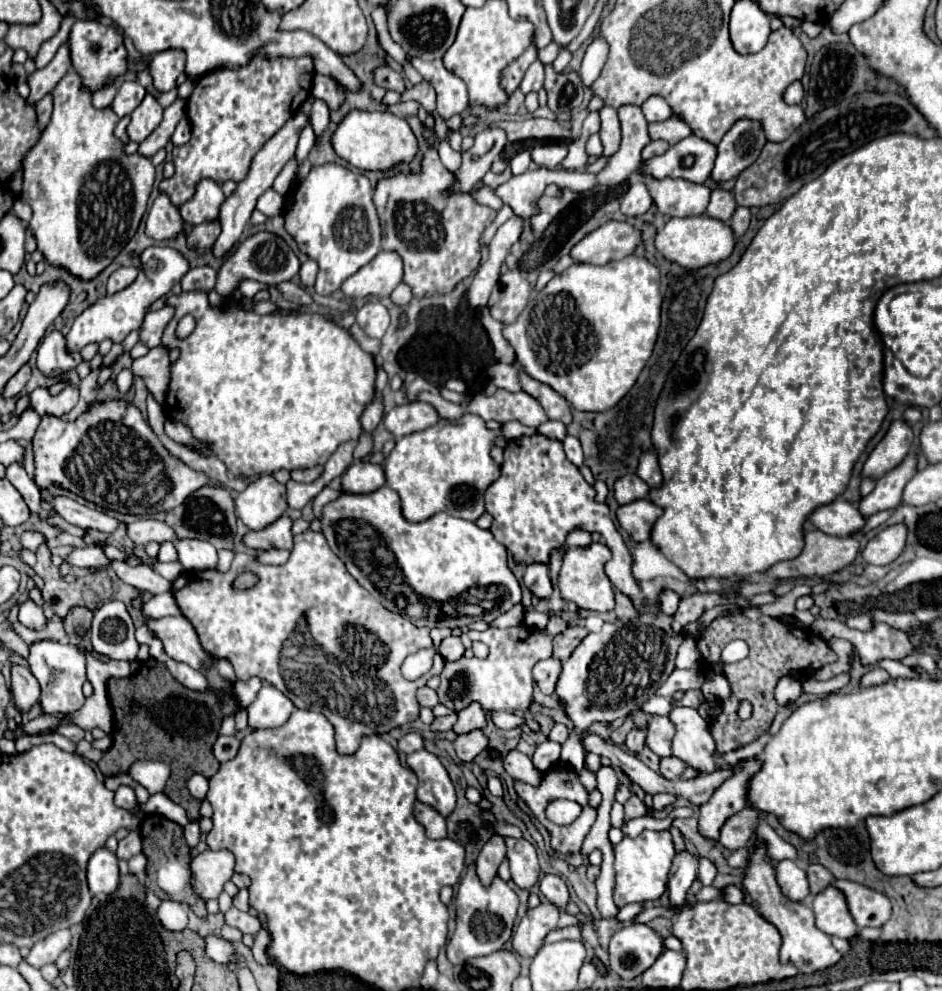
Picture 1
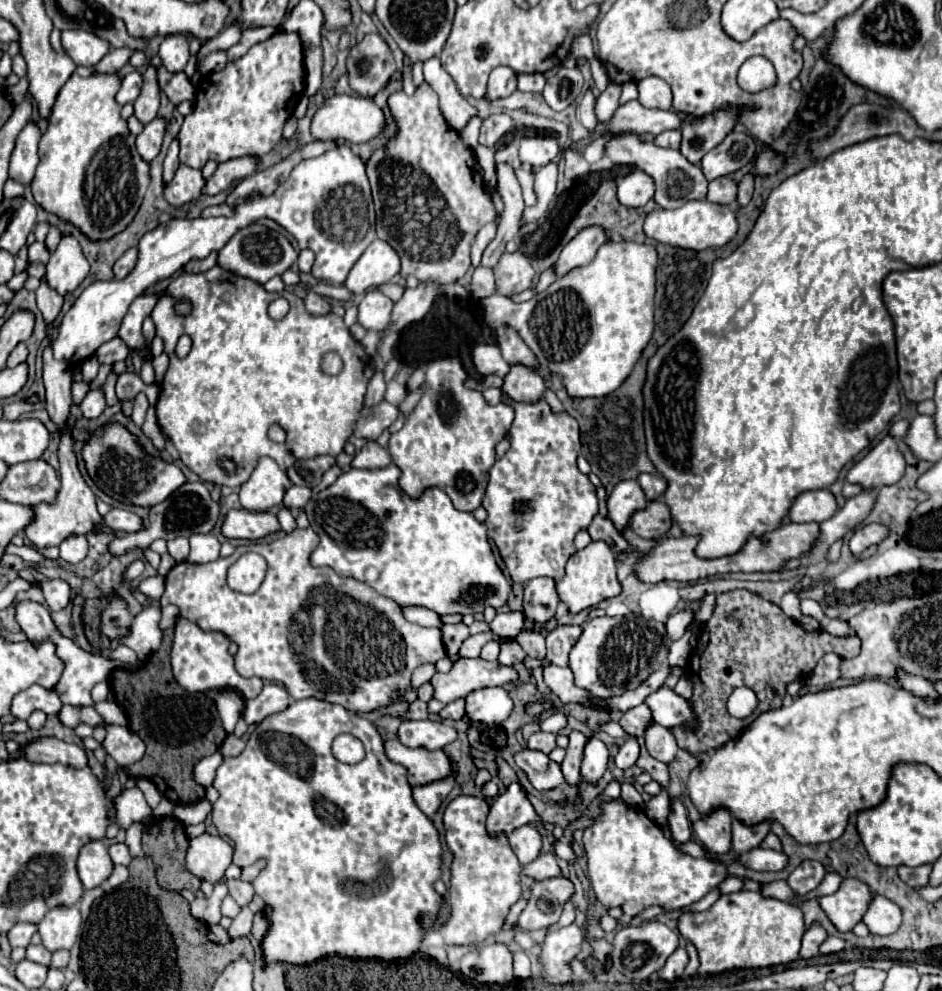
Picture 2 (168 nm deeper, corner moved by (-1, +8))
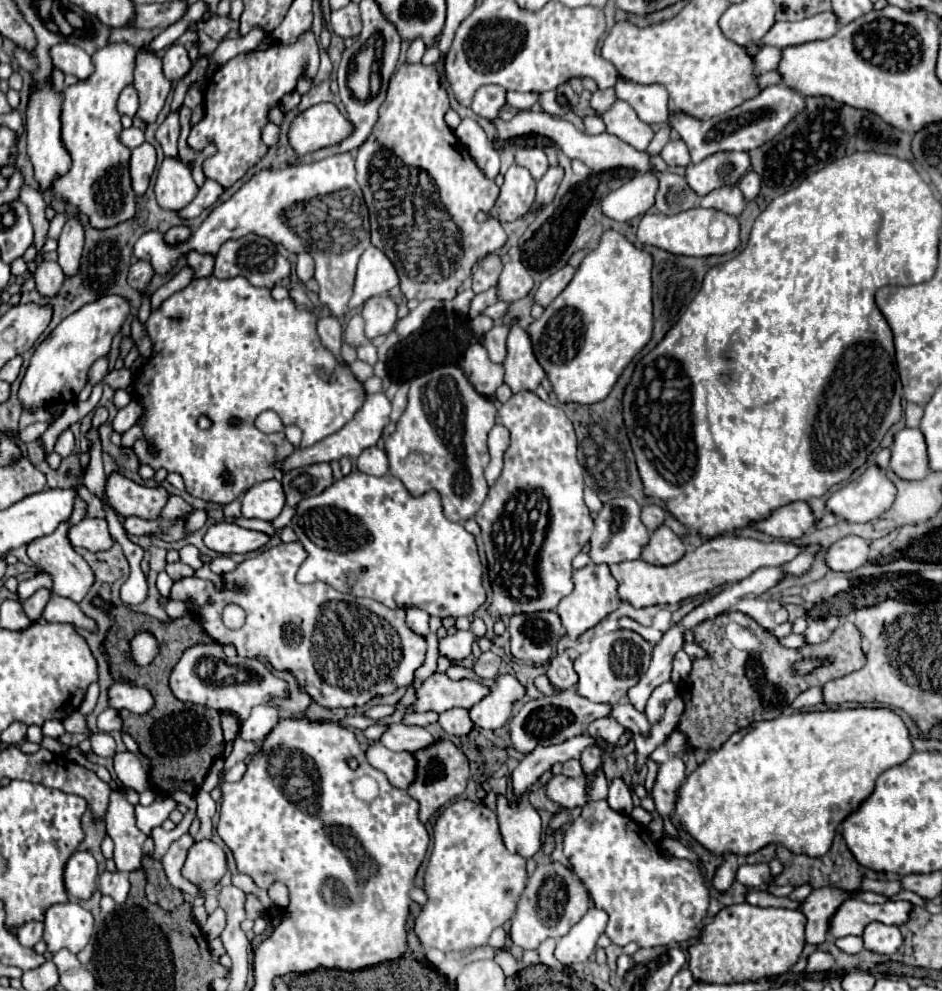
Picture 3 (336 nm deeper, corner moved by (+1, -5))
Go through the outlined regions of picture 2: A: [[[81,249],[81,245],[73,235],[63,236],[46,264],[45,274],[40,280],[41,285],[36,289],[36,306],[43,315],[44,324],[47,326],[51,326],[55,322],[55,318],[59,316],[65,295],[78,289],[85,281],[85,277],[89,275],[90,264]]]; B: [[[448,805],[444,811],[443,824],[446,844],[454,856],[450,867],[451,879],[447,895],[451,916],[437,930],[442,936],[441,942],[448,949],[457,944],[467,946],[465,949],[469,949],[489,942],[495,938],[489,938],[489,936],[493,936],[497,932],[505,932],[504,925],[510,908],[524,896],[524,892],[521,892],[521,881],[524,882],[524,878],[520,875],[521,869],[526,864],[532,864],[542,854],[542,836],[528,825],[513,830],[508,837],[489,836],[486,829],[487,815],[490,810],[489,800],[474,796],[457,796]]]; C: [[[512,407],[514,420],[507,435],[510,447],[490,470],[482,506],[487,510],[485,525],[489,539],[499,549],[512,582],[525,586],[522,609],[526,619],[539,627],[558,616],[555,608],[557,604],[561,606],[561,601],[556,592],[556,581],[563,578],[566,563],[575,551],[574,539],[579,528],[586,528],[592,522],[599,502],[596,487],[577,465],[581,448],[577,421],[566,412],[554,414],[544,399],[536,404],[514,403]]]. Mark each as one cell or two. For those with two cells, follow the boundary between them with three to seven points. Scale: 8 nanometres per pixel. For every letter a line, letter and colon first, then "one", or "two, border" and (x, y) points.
A: two, border (41, 279), (53, 289), (64, 296)
B: two, border (508, 837), (508, 844), (522, 866)
C: two, border (555, 581), (552, 577), (536, 576), (531, 577), (523, 584)

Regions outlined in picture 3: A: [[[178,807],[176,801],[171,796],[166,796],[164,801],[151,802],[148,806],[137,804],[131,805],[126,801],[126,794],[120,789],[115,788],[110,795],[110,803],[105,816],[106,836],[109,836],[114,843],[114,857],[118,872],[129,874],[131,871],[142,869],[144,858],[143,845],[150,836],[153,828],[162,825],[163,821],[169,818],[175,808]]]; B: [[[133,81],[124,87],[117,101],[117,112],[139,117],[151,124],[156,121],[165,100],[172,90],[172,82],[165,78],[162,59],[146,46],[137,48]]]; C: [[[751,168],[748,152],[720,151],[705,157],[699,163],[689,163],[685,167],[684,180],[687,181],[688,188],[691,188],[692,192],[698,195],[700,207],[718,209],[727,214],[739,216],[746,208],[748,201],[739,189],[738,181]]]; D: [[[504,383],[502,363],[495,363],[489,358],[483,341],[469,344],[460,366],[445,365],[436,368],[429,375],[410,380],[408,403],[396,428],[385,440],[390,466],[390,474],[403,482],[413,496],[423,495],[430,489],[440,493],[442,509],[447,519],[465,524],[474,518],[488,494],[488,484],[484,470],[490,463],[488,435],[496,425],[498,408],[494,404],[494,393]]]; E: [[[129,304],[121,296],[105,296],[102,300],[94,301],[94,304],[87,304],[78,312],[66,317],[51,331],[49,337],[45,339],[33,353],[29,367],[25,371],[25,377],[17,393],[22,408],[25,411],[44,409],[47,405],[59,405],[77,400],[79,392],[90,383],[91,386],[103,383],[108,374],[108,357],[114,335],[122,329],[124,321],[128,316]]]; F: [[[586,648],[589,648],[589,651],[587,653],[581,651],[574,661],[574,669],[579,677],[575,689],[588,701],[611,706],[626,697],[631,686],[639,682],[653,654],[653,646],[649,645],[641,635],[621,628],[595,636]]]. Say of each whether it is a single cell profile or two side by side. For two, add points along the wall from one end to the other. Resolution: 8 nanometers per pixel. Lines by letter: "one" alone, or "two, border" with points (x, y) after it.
A: two, border (135, 806), (135, 824), (148, 835)
B: two, border (132, 84), (137, 93), (139, 104), (136, 115)
C: two, border (737, 184), (724, 184), (713, 188), (699, 199)
D: two, border (461, 365), (465, 376), (474, 390), (492, 399)
E: two, border (106, 356), (101, 356), (88, 369), (86, 375), (88, 382)
F: one

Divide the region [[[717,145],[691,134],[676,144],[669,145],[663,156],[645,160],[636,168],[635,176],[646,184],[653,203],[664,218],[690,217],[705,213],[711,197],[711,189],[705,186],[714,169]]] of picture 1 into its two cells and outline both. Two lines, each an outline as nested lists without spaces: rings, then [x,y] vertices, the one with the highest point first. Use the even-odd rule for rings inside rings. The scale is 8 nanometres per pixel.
[[[691,134],[669,145],[663,156],[645,160],[645,172],[656,179],[671,176],[703,184],[710,178],[717,157],[717,145]]]
[[[645,161],[638,165],[635,176],[646,184],[653,203],[664,218],[698,216],[704,214],[708,207],[711,189],[704,183],[671,176],[656,179],[645,172]]]

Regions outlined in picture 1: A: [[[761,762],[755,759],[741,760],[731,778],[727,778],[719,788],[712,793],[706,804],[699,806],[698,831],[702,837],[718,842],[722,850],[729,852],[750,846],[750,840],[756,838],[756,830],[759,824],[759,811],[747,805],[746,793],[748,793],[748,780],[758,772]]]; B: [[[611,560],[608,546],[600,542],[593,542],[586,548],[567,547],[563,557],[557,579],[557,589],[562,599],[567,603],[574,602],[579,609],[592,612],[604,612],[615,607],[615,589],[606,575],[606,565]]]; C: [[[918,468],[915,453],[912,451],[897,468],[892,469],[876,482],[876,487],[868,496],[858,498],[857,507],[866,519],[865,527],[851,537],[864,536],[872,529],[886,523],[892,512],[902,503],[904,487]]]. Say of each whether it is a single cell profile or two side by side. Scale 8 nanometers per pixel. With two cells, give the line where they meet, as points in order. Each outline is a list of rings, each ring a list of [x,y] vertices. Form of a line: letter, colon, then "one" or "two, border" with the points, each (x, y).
A: two, border (747, 805), (723, 823), (719, 829), (718, 841)
B: one
C: two, border (895, 509), (893, 507), (876, 511), (867, 519)

